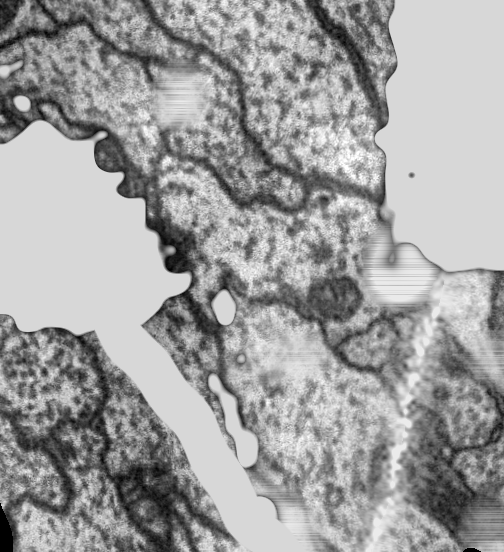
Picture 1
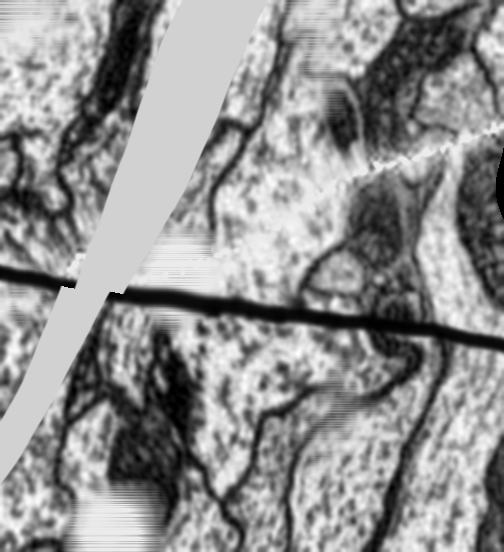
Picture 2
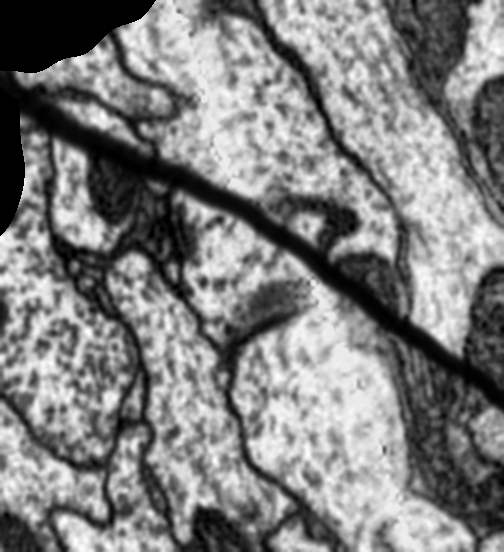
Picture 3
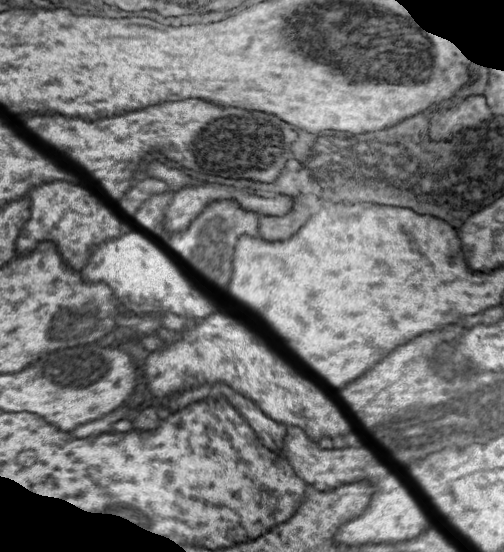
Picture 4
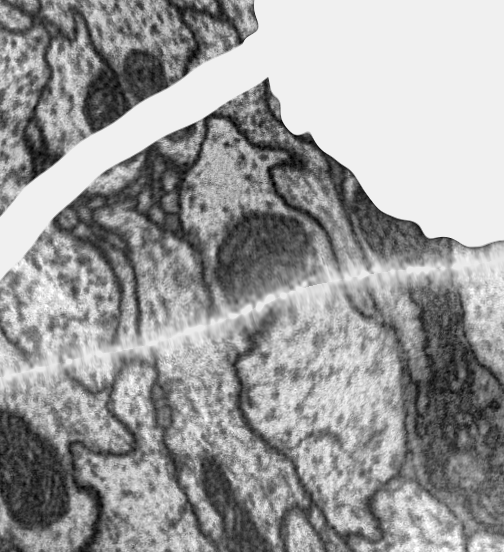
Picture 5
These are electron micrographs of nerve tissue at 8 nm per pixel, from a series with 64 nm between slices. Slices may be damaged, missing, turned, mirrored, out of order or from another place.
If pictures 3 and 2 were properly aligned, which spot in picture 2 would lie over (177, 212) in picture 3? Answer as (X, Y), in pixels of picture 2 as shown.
(185, 416)

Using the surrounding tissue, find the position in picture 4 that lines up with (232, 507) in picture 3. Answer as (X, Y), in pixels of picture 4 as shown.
(373, 411)

